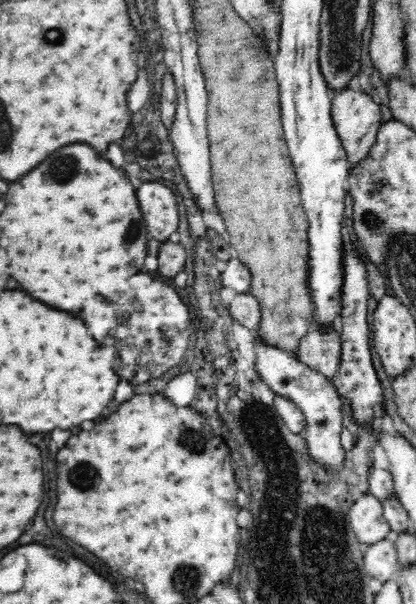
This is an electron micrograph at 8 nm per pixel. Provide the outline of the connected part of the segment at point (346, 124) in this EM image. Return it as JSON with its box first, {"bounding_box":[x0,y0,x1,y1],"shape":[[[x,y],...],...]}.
{"bounding_box":[331,87,382,168],"shape":[[[350,87],[339,90],[331,105],[335,129],[349,158],[350,168],[356,167],[362,160],[366,160],[371,144],[376,142],[377,132],[382,124],[380,107],[362,89],[353,90]]]}

